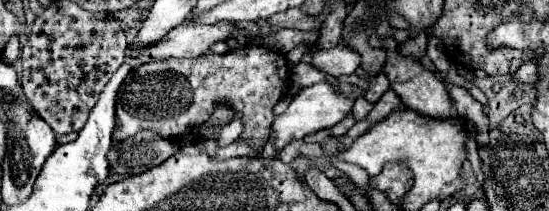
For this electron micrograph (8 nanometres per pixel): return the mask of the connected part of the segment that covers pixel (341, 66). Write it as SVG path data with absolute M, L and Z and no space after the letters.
M337 45L331 49L321 49L313 53L313 61L311 65L327 75L333 77L341 77L341 75L353 75L355 69L359 67L361 57L357 57L357 53L353 53L351 49Z

